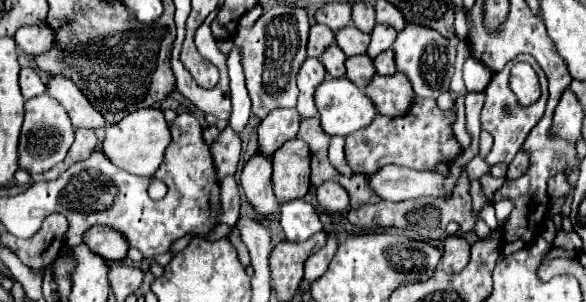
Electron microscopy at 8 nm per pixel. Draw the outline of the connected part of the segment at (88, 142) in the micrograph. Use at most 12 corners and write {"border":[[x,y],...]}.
{"border":[[76,130],[64,162],[32,176],[30,182],[56,180],[74,162],[86,160],[96,146],[94,130]]}

